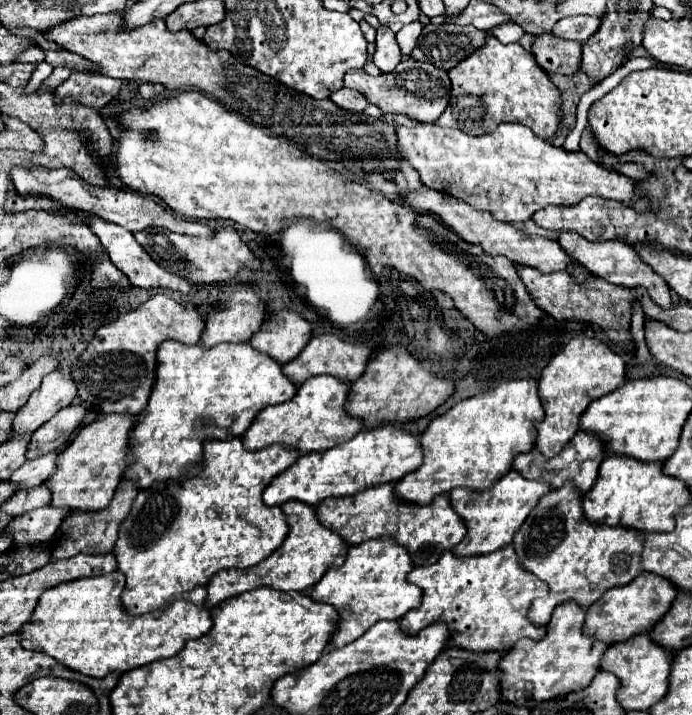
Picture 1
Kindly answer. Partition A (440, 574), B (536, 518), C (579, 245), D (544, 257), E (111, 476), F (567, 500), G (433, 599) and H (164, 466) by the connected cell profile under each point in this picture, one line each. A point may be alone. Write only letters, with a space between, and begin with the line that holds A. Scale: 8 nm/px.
A G
B F
C
D
E
H

